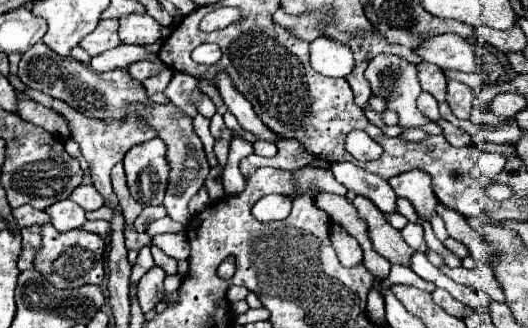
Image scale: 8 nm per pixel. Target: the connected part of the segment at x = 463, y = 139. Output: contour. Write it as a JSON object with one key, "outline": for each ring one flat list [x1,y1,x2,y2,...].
{"outline":[[436,120,436,124,442,128,442,134,448,138,448,142,450,142,452,146,468,146,468,144,472,144,472,136,466,134,464,130,452,126,450,122,446,122,446,120]]}

